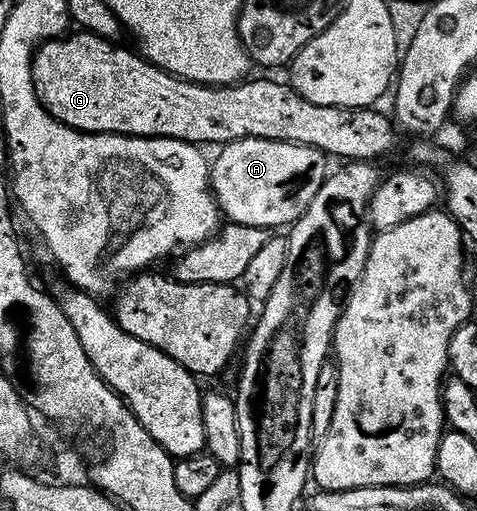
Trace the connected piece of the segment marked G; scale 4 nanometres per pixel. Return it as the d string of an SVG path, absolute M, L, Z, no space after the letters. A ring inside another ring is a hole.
M83 32L65 33L58 38L49 38L47 42L40 43L35 47L32 56L32 83L34 84L34 92L38 96L38 100L44 105L44 109L48 111L50 116L54 116L63 126L69 126L75 130L82 130L85 134L128 134L132 138L177 138L183 142L191 142L193 144L205 144L204 142L213 142L213 147L219 148L226 142L234 140L242 140L243 138L261 138L262 140L274 140L275 142L293 142L299 146L312 146L315 150L321 150L326 156L333 159L344 158L340 160L351 160L354 162L372 162L380 160L383 154L388 154L396 146L397 127L394 125L393 119L388 118L384 114L379 114L376 108L357 108L355 110L347 110L341 106L327 106L326 104L314 104L310 100L303 98L299 92L293 90L287 81L275 82L272 78L256 78L253 82L249 80L241 80L230 86L205 86L194 82L188 82L184 78L178 78L175 74L168 73L167 70L158 68L153 62L146 58L141 58L139 53L133 52L131 49L123 50L111 38L103 38L102 36L94 36Z

